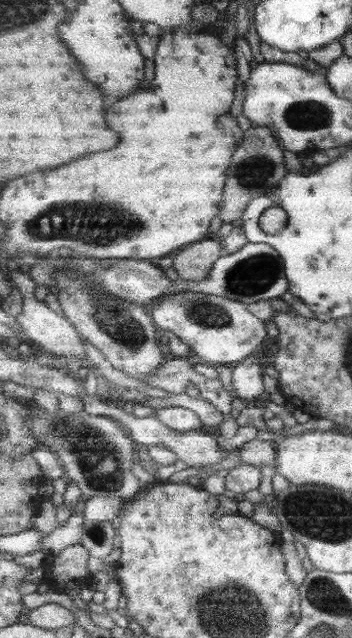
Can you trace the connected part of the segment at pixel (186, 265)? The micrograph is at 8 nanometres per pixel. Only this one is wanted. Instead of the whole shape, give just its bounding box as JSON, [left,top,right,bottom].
[166,237,222,281]

